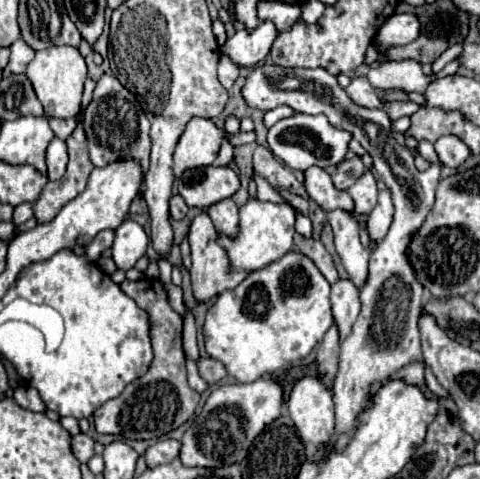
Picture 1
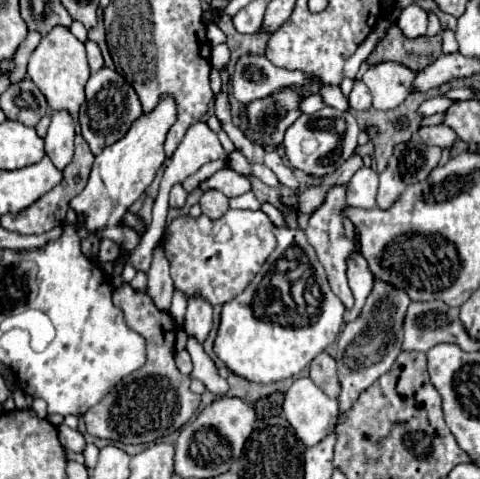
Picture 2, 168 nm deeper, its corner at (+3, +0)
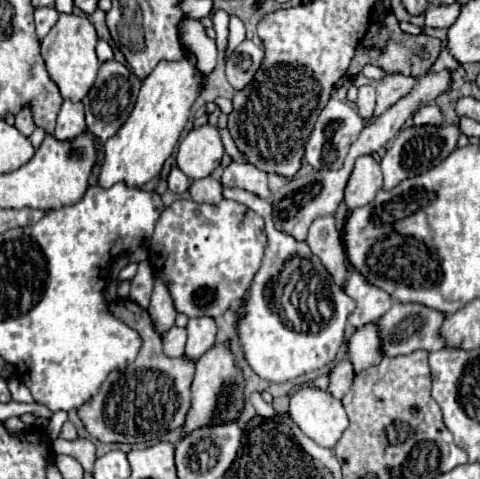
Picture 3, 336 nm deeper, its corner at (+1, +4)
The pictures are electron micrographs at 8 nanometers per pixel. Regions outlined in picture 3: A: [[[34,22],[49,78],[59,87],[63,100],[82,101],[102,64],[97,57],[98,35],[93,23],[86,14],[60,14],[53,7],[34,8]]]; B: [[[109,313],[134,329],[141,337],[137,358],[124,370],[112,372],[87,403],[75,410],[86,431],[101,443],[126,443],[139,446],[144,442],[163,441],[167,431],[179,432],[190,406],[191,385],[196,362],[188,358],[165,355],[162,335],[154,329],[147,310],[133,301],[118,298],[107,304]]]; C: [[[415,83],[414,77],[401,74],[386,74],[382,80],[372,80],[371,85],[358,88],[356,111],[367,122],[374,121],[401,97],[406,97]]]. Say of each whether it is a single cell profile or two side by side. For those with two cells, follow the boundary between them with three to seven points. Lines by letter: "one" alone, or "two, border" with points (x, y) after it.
A: two, border (60, 14), (46, 35), (40, 40)
B: one
C: two, border (371, 84), (375, 91), (375, 107), (372, 120)

